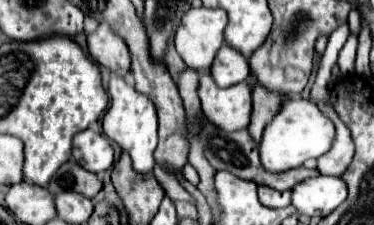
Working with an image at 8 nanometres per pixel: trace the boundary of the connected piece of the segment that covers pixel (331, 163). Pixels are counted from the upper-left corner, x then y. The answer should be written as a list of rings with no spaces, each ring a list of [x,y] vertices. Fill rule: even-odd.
[[[315,102],[321,112],[335,124],[335,140],[329,152],[325,152],[321,158],[317,158],[317,168],[321,174],[341,176],[353,158],[353,140],[349,136],[349,128],[341,122],[341,118],[333,112],[333,106],[327,102]]]

